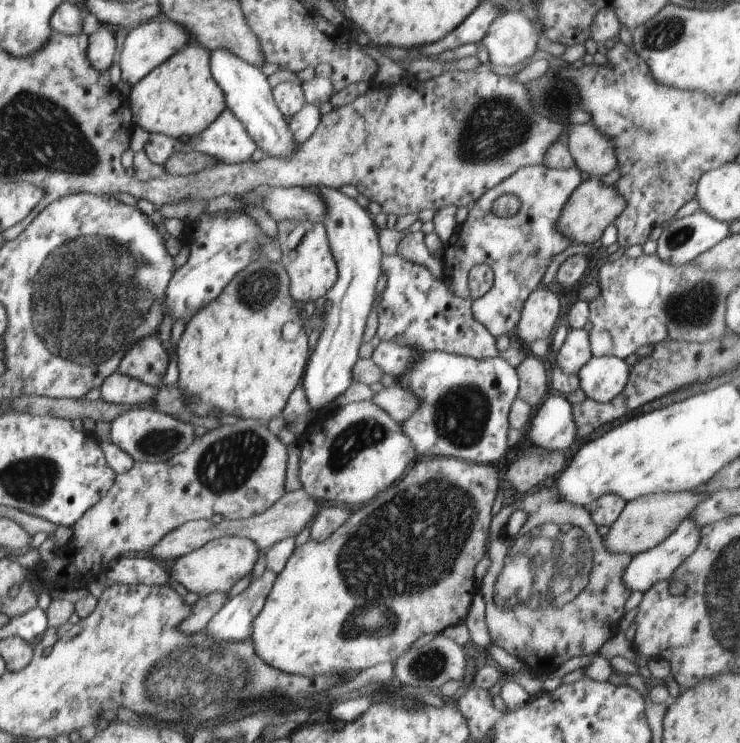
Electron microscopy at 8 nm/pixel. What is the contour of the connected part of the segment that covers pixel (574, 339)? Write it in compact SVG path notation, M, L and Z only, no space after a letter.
M570 329L565 342L556 353L556 365L568 375L578 375L593 358L589 333L584 329Z

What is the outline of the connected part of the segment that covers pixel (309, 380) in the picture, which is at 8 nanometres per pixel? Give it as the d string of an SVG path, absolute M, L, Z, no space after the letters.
M323 187L310 190L319 193L327 204L324 226L327 231L330 251L337 265L337 284L325 295L327 313L324 317L324 323L326 326L320 332L320 339L316 348L314 348L314 352L312 352L312 356L309 357L301 382L310 407L318 413L345 393L354 382L353 367L359 360L359 350L366 331L366 322L368 322L368 316L370 316L372 304L375 301L378 279L383 272L383 253L379 242L379 228L372 221L366 209L359 206L356 200L346 197L338 189Z

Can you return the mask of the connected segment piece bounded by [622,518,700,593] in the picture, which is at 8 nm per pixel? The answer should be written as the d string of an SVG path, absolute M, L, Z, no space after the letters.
M686 518L678 526L678 529L673 534L670 534L661 544L647 552L632 556L631 562L624 570L622 576L623 586L632 593L636 591L646 593L654 584L667 581L668 578L674 575L678 566L696 551L700 541L699 530L700 527L696 527L689 518Z

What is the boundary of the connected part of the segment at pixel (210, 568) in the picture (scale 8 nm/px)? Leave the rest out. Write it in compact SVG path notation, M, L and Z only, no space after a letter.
M218 537L204 544L202 548L179 557L172 564L170 579L180 582L189 592L200 596L228 593L238 581L252 573L261 551L256 543L246 537Z

